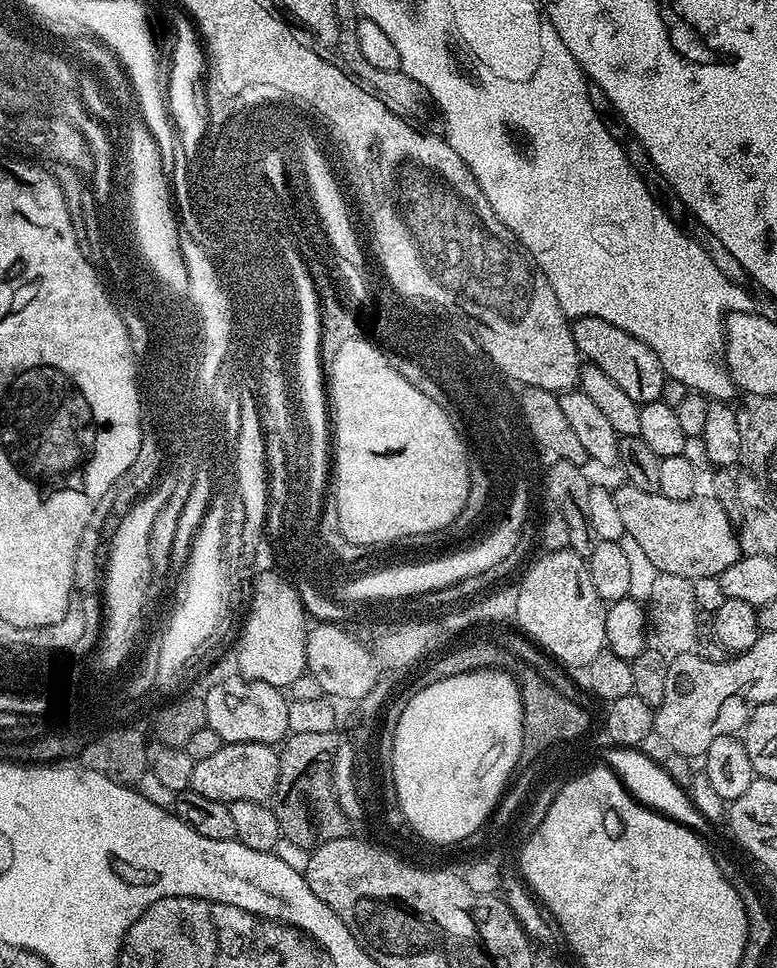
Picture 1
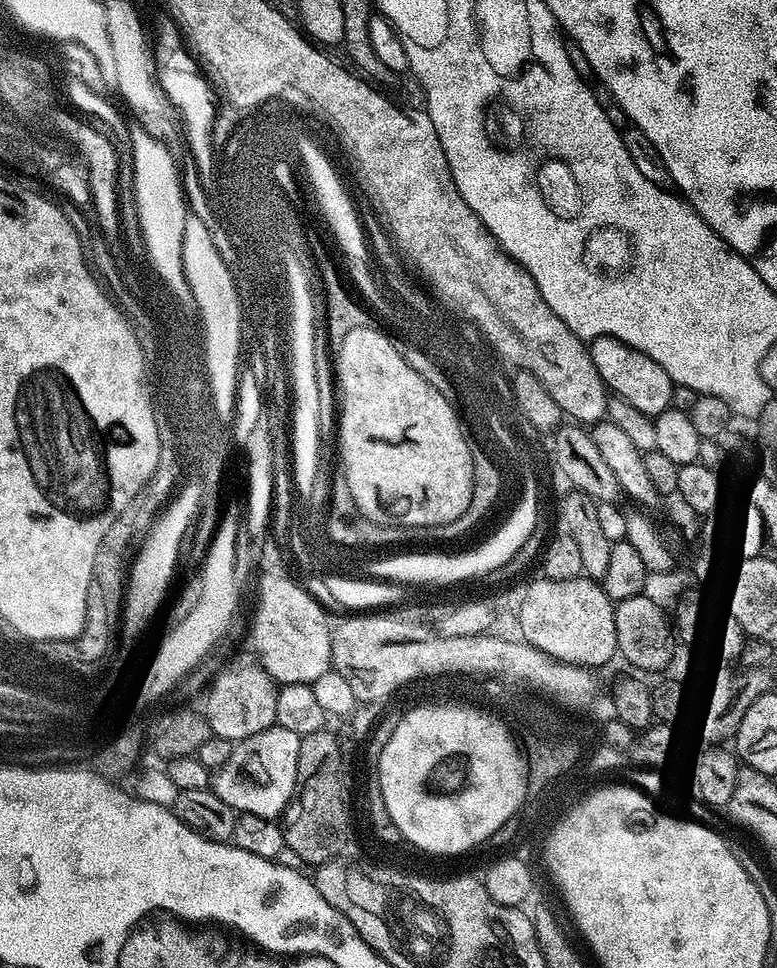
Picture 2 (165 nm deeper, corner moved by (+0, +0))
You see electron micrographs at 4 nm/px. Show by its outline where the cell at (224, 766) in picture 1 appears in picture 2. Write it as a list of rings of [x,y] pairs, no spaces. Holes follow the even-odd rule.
[[[273,726],[239,741],[225,764],[215,769],[210,780],[211,791],[238,814],[258,814],[258,818],[276,820],[296,792],[300,738],[294,730]]]

